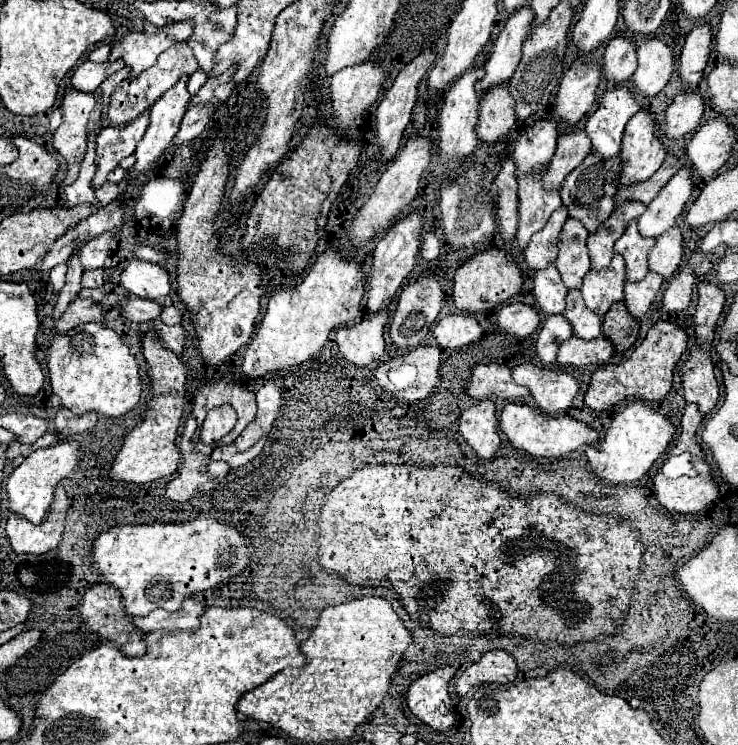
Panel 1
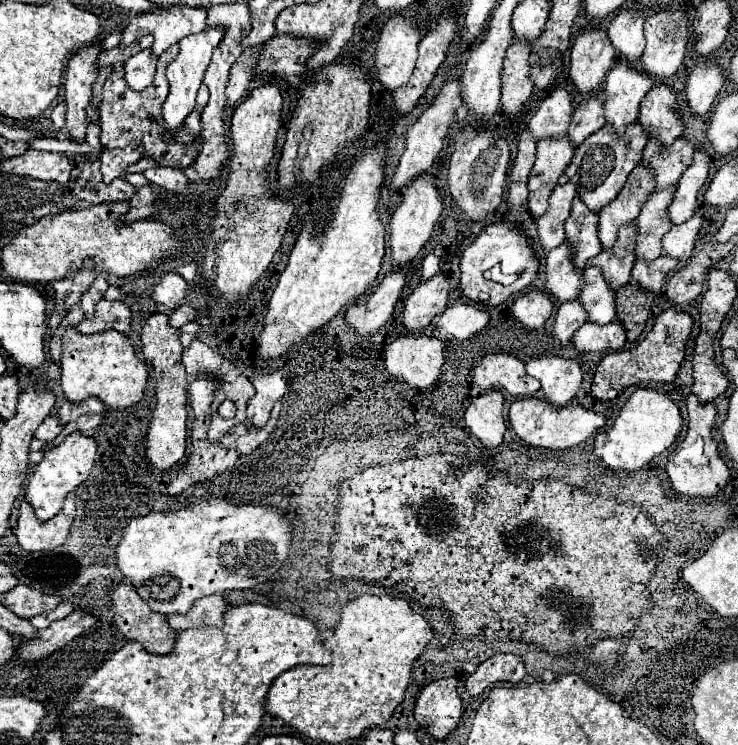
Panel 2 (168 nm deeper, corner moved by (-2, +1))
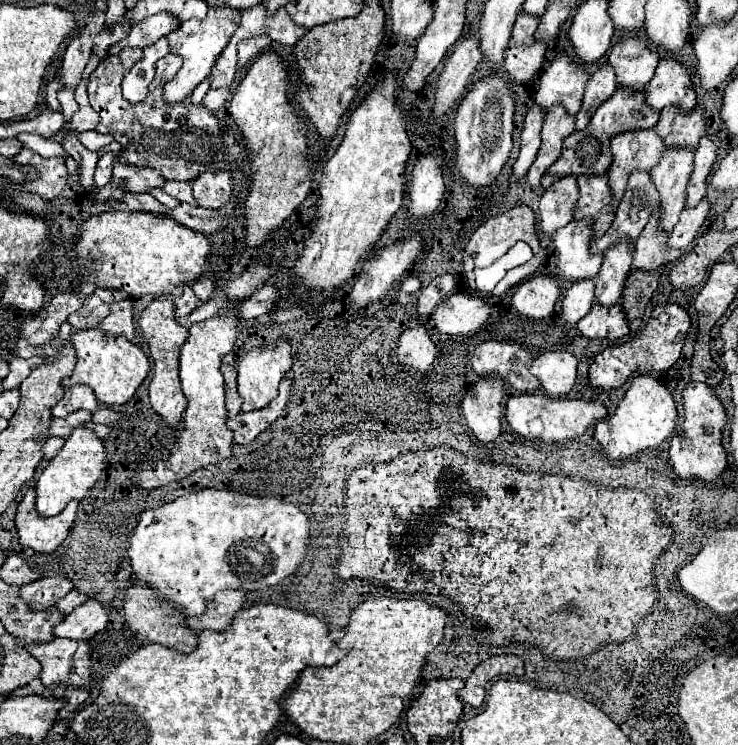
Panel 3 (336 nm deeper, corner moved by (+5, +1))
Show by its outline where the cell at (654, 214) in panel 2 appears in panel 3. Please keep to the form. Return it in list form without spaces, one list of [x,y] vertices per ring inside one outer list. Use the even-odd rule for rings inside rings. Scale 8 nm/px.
[[[665,147],[657,167],[649,171],[653,185],[659,191],[659,227],[667,233],[679,221],[679,213],[685,205],[685,185],[693,171],[693,153],[687,149]]]

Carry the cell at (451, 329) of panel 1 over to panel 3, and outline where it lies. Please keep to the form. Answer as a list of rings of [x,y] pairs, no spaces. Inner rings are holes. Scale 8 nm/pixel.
[[[455,293],[445,299],[433,313],[435,327],[447,335],[471,333],[489,319],[489,305],[477,295]]]

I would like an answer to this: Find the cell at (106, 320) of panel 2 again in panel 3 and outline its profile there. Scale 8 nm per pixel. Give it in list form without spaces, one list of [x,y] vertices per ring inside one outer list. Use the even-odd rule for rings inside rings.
[[[115,301],[111,305],[109,315],[97,325],[107,337],[111,335],[125,335],[129,341],[135,337],[135,327],[133,327],[133,307],[131,301]]]

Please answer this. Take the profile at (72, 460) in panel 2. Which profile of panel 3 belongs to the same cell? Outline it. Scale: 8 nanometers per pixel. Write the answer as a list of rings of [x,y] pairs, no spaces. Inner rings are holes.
[[[85,427],[73,429],[73,433],[69,435],[61,451],[47,463],[47,467],[37,479],[37,485],[35,485],[37,513],[41,517],[53,517],[61,513],[71,499],[77,499],[77,501],[83,499],[87,491],[95,485],[95,481],[99,479],[103,467],[105,467],[105,447],[101,439]]]

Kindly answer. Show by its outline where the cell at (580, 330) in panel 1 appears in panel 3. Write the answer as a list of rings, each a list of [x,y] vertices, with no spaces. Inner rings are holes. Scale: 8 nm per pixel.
[[[621,241],[613,249],[603,253],[601,271],[597,273],[595,281],[595,303],[603,307],[611,307],[619,301],[625,277],[631,273],[631,255],[633,245]]]

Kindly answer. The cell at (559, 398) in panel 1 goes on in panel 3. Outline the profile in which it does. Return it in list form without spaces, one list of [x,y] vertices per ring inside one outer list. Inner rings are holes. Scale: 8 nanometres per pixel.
[[[547,351],[533,359],[533,375],[537,375],[541,387],[551,399],[565,397],[577,377],[577,359],[567,351]]]

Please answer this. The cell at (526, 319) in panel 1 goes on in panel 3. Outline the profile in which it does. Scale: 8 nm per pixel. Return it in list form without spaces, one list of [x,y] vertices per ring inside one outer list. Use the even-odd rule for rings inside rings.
[[[535,275],[517,287],[511,305],[519,315],[529,319],[545,319],[559,297],[559,281],[545,275]]]

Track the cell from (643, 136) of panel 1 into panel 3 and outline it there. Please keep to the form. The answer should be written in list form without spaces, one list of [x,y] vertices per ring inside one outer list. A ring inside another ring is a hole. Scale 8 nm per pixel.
[[[675,57],[659,61],[657,71],[645,89],[645,103],[657,113],[669,105],[681,109],[681,113],[687,113],[697,105],[689,71]]]

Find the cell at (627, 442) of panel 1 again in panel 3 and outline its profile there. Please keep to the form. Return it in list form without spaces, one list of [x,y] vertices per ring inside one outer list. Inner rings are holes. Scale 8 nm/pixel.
[[[641,375],[633,379],[625,397],[617,405],[615,415],[597,424],[594,437],[605,445],[605,453],[609,453],[609,457],[617,457],[617,461],[637,461],[641,451],[659,447],[667,437],[671,437],[675,425],[677,409],[671,393],[657,379]]]

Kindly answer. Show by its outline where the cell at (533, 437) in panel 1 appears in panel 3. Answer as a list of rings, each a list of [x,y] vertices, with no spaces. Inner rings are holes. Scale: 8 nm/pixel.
[[[529,393],[529,395],[515,395],[509,397],[505,405],[505,419],[509,421],[511,429],[527,439],[541,439],[541,441],[571,441],[585,433],[585,429],[607,417],[607,409],[601,403],[589,403],[581,399],[549,399],[543,393]]]

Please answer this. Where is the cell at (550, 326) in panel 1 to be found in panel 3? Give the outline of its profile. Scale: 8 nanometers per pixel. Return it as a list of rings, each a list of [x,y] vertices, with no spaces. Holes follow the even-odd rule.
[[[579,281],[575,285],[571,285],[563,297],[563,305],[561,305],[561,319],[567,325],[577,325],[579,319],[583,319],[591,307],[593,307],[593,293],[595,283],[589,281]]]

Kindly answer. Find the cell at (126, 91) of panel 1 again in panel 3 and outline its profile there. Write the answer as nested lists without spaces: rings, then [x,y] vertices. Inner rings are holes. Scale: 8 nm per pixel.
[[[126,48],[118,55],[108,55],[105,61],[91,73],[87,93],[91,107],[99,113],[99,133],[109,133],[121,145],[119,161],[123,165],[137,165],[137,169],[157,169],[165,179],[191,181],[203,171],[241,171],[245,167],[247,149],[243,137],[235,127],[221,127],[219,117],[203,105],[189,105],[189,99],[181,105],[167,105],[163,101],[161,87],[173,79],[181,67],[181,57],[167,53],[157,61],[155,79],[149,85],[149,93],[141,103],[129,103],[121,95],[121,80],[131,67],[141,59],[140,48]],[[173,131],[183,131],[169,135]]]

